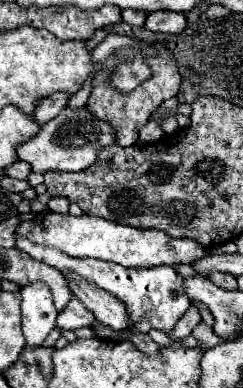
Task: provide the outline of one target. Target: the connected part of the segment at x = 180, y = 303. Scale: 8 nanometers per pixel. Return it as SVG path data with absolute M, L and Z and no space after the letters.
M16 235L16 249L26 251L32 259L44 261L46 265L52 265L60 271L74 271L80 277L84 277L90 283L96 283L100 289L104 289L106 293L114 295L118 301L122 301L126 305L128 317L138 323L142 319L148 319L152 323L154 329L160 329L164 333L170 333L174 329L174 325L178 323L178 319L190 309L190 299L182 289L174 289L174 287L184 287L184 277L174 269L174 267L150 267L150 269L126 269L120 267L116 263L106 263L100 259L80 259L80 257L68 257L66 253L60 253L58 249L46 247L46 245L36 245L32 241L28 241L26 237Z

